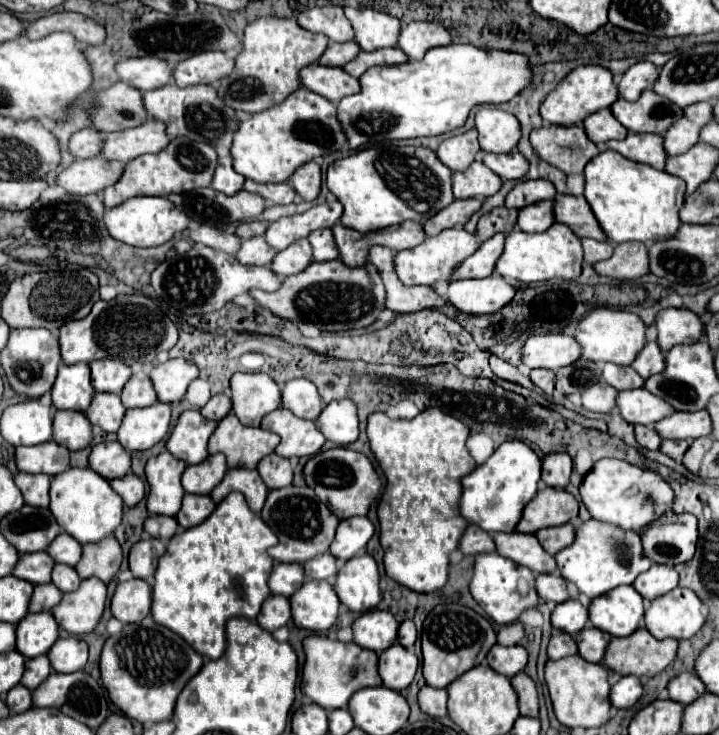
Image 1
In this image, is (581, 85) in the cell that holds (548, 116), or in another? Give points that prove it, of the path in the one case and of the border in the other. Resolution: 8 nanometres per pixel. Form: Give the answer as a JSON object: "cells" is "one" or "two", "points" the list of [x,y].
{"cells":"one","points":[[562,120],[578,102]]}

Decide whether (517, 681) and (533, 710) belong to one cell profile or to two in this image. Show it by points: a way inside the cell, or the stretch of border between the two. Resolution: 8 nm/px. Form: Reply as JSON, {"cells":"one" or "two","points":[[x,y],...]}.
{"cells":"one","points":[[529,692]]}

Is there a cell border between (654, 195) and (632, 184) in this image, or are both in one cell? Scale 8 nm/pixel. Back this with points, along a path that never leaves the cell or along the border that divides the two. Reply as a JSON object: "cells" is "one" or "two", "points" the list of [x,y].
{"cells":"one","points":[[643,189]]}

